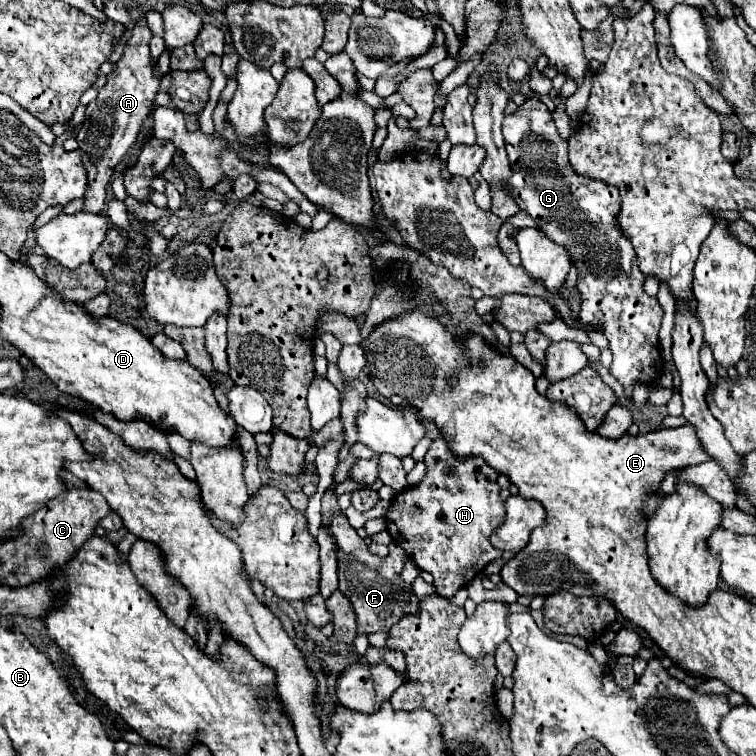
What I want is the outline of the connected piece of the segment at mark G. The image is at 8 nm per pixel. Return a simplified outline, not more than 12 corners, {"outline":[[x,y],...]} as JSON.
{"outline":[[551,111],[503,127],[511,195],[577,265],[631,395],[661,375],[663,309],[613,217],[615,187],[577,175]]}

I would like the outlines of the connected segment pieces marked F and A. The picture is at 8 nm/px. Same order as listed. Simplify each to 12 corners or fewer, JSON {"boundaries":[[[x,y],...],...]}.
{"boundaries":[[[331,521],[339,589],[359,633],[389,631],[419,613],[403,599],[407,553],[389,545],[377,557],[347,523]],[[137,21],[77,141],[83,211],[105,209],[159,89],[151,29]]]}

